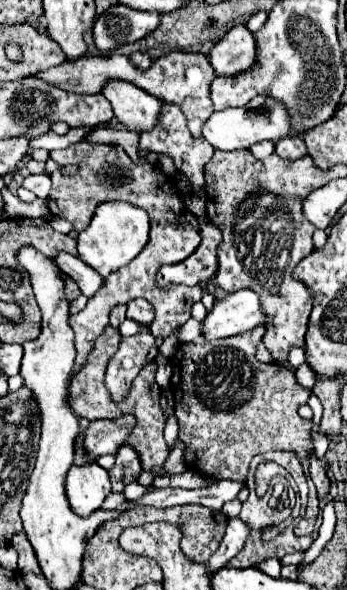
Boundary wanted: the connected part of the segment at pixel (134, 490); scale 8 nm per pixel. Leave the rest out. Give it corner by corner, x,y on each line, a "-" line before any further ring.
133,482
133,484
127,484
127,488
123,490
123,496
125,496
125,500
135,500
135,498
139,498
139,496
143,496
145,492
149,492
153,486
141,486
141,484
137,484
137,482

